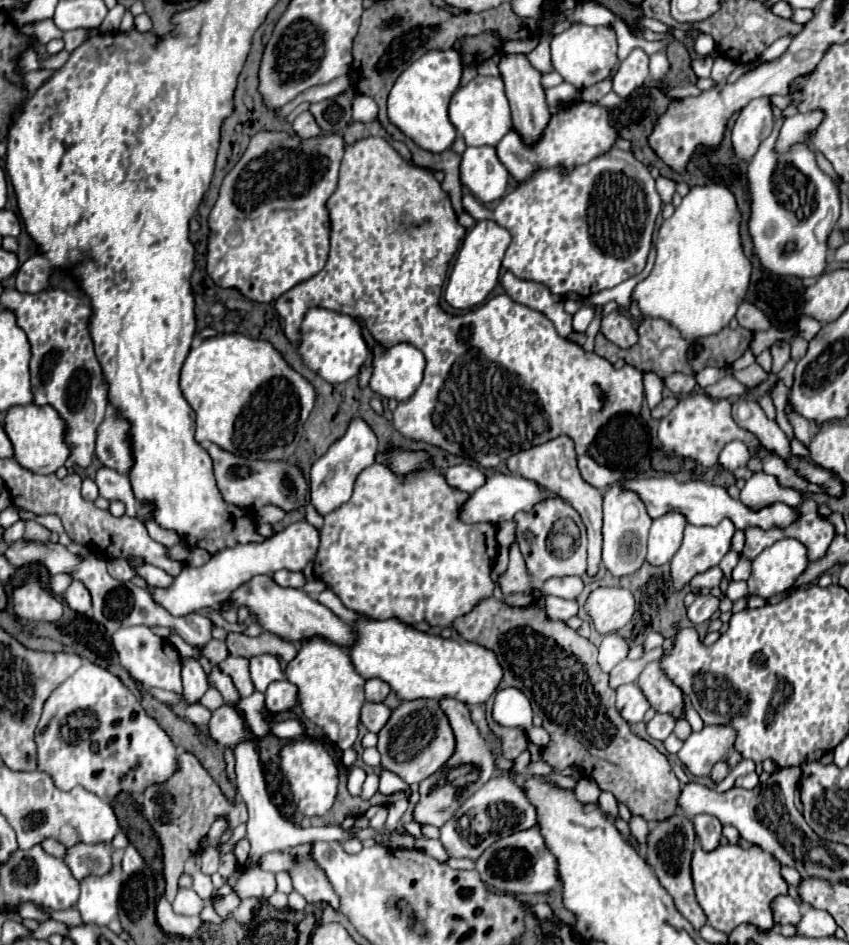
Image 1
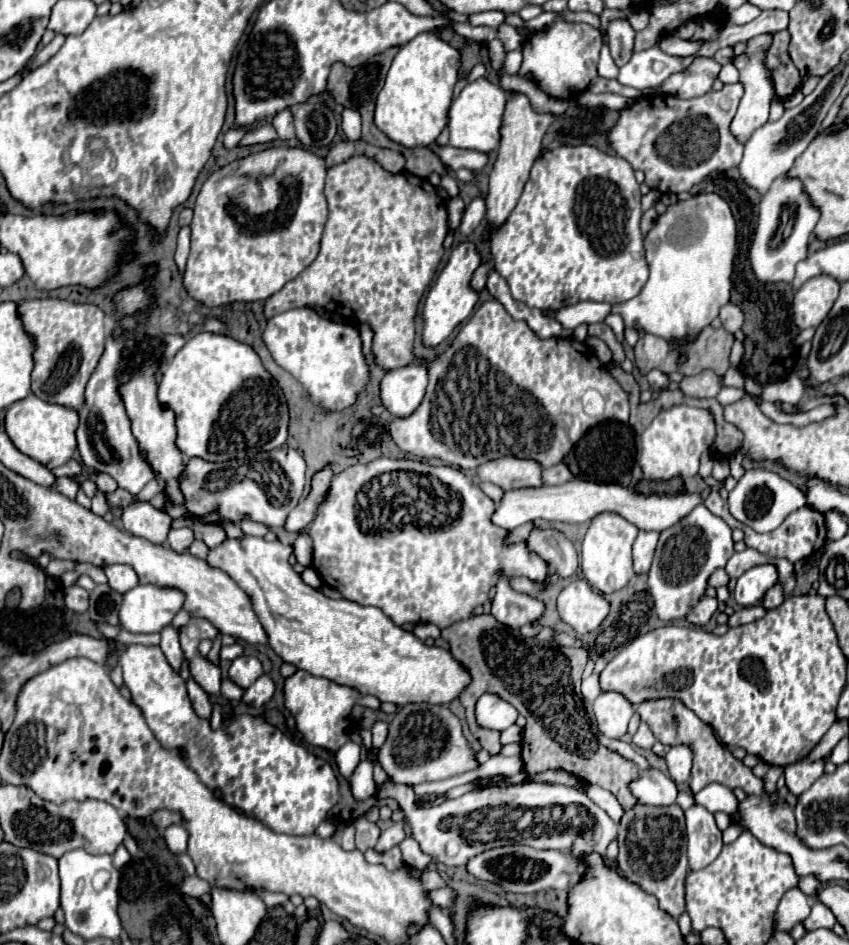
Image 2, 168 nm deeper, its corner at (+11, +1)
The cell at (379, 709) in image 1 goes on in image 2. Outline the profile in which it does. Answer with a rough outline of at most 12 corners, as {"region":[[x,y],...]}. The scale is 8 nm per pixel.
{"region":[[373,722],[373,746],[379,748],[387,736],[387,722]]}

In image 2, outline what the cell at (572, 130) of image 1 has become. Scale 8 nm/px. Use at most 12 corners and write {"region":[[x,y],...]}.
{"region":[[431,144],[451,170],[483,170],[485,152]]}

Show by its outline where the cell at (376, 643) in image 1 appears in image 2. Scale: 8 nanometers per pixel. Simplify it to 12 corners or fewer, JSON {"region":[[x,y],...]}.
{"region":[[293,546],[211,548],[277,656],[397,706],[471,684],[375,606],[327,598]]}

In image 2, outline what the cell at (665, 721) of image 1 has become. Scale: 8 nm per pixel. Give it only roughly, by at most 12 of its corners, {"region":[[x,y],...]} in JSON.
{"region":[[641,722],[633,744],[647,748],[655,744],[651,728]]}

